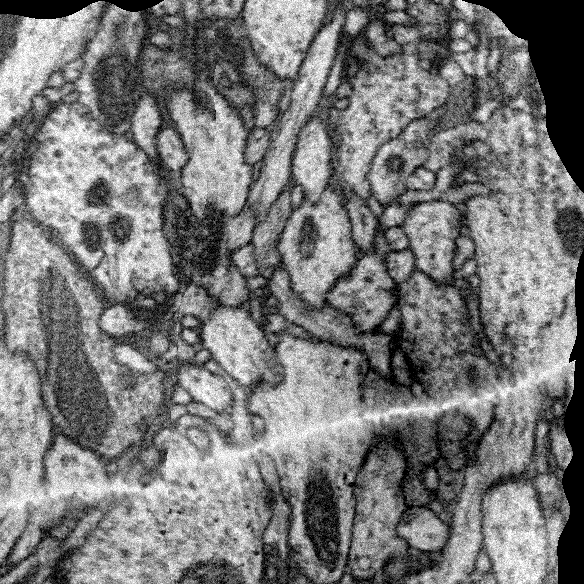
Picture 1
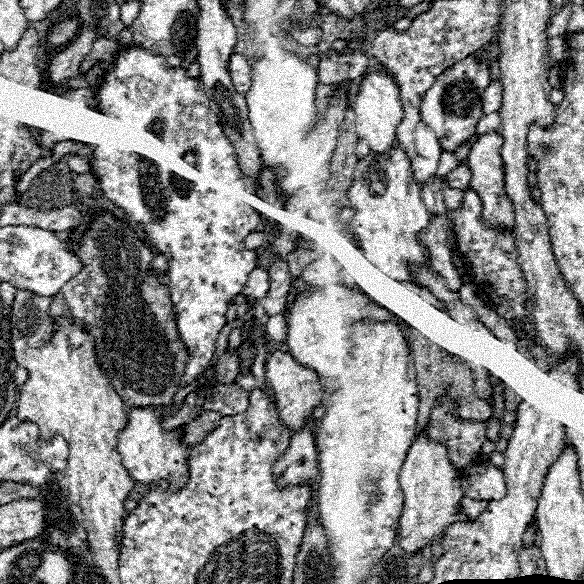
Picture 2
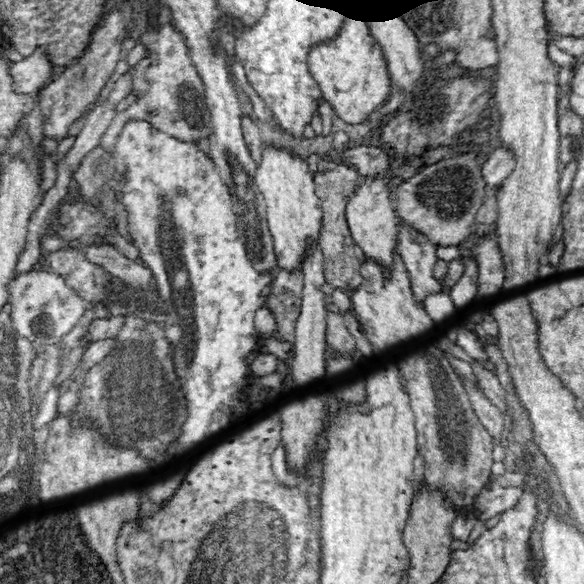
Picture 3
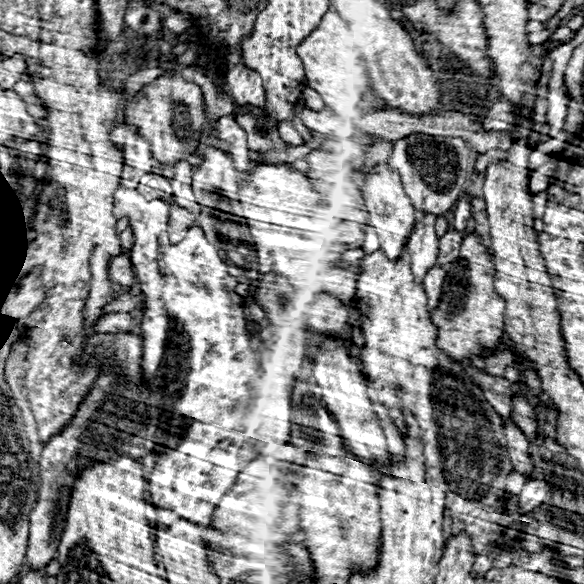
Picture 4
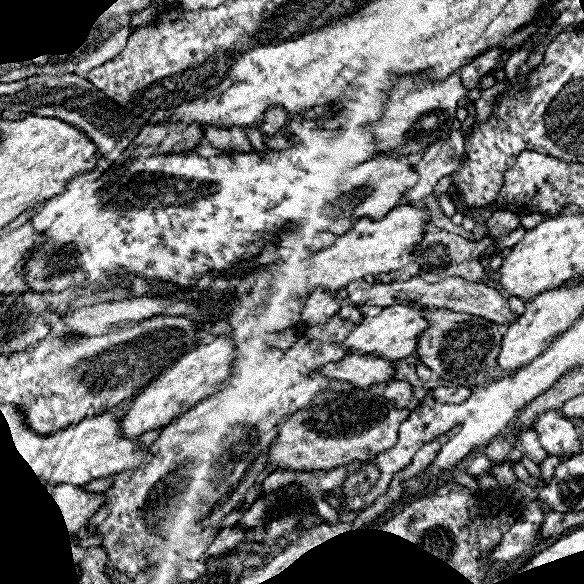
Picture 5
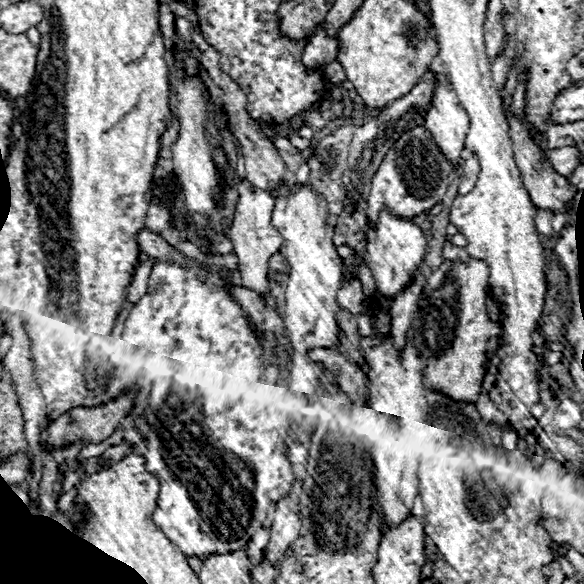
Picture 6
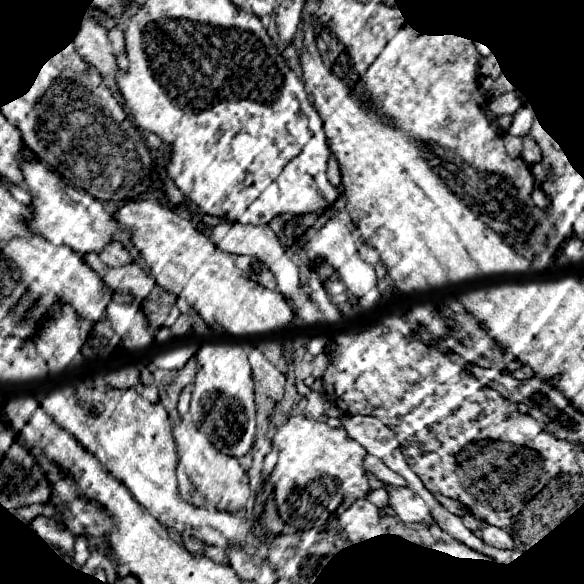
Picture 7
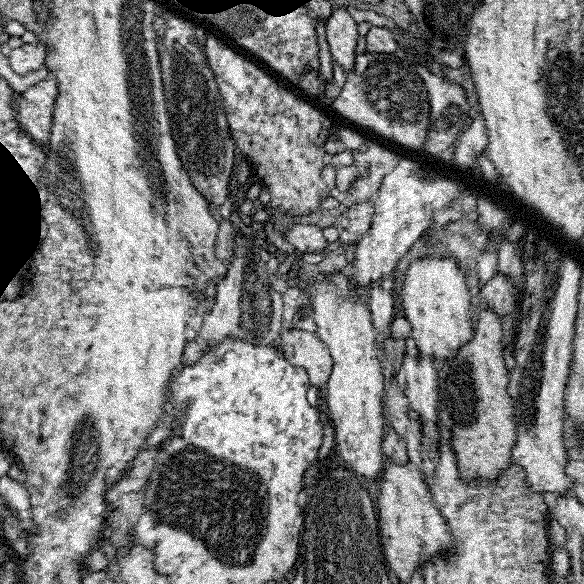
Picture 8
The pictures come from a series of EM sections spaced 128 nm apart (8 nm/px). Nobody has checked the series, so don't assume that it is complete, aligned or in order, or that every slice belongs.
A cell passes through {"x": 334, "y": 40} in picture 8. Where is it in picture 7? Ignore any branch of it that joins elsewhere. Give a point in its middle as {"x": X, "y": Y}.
{"x": 406, "y": 505}

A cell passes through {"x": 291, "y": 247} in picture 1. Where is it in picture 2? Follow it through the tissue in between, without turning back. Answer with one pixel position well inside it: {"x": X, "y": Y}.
{"x": 389, "y": 225}

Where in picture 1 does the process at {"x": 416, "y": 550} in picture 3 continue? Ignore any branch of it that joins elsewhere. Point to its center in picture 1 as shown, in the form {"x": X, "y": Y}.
{"x": 378, "y": 503}

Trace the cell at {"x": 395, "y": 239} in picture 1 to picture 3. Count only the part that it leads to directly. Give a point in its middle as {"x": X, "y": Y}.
{"x": 456, "y": 268}

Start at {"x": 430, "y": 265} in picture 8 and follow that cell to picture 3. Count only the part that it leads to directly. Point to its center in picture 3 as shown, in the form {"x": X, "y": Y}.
{"x": 373, "y": 225}

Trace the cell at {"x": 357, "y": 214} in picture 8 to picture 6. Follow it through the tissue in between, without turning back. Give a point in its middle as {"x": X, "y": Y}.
{"x": 326, "y": 168}

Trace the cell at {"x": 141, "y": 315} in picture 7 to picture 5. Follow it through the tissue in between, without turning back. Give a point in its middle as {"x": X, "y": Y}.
{"x": 361, "y": 372}

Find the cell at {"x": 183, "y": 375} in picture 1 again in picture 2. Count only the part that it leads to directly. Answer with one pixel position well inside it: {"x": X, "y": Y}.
{"x": 297, "y": 391}

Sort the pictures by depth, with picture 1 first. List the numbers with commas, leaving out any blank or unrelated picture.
1, 2, 3, 4, 5, 6, 7, 8

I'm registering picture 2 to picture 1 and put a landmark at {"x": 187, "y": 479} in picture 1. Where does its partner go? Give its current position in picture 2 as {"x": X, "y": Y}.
{"x": 223, "y": 461}

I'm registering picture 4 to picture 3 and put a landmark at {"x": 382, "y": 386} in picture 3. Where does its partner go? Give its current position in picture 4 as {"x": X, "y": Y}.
{"x": 381, "y": 399}

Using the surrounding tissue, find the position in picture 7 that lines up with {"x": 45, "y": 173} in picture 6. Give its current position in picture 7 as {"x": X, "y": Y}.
{"x": 499, "y": 201}

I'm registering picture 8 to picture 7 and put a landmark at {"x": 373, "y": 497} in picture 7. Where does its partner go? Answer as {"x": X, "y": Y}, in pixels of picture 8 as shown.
{"x": 352, "y": 38}

